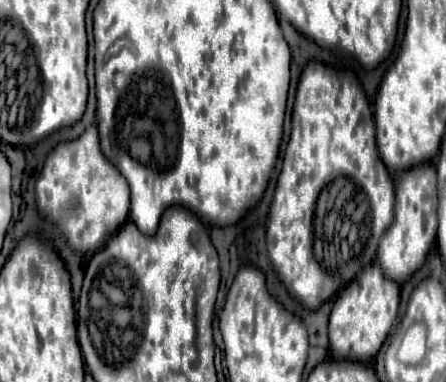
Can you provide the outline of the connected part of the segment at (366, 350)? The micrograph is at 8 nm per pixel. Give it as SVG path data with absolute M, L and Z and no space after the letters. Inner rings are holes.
M376 262L362 268L362 272L358 272L356 278L334 300L328 322L332 356L354 362L370 362L380 350L384 338L388 336L392 322L398 316L398 306L400 306L400 286L390 284L390 280L382 276L382 268L378 268Z

